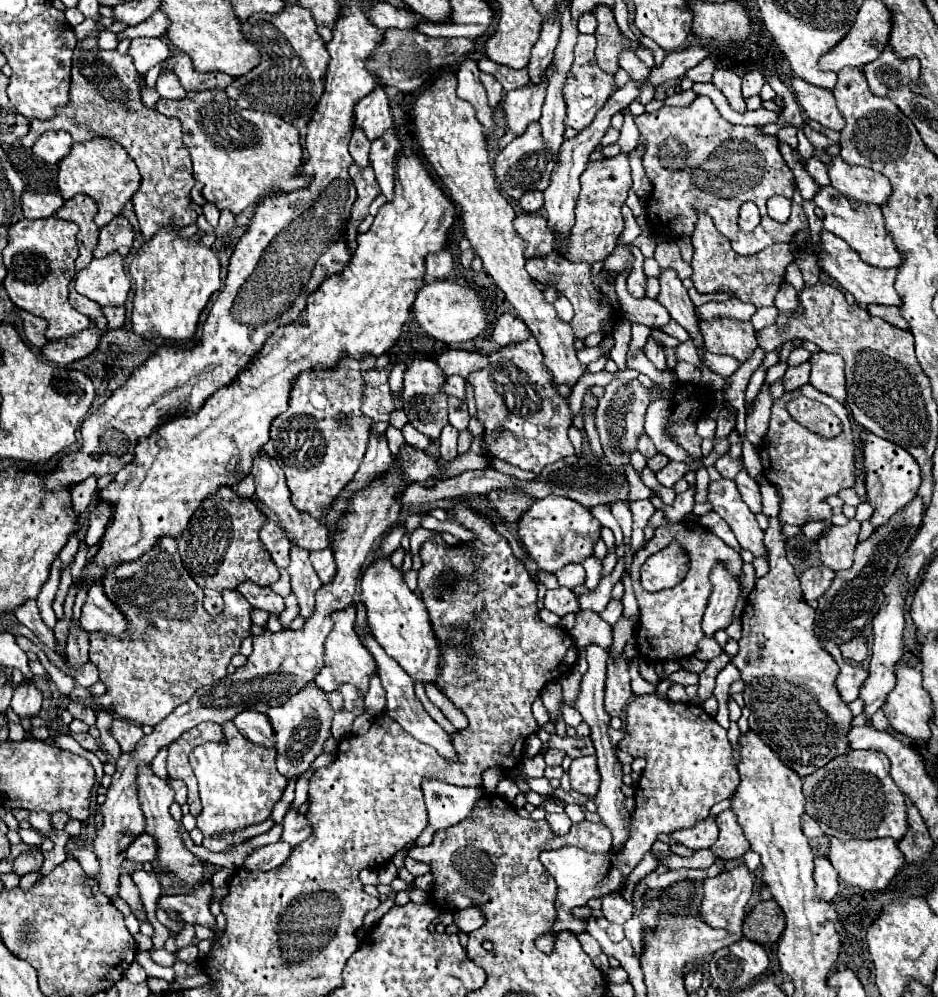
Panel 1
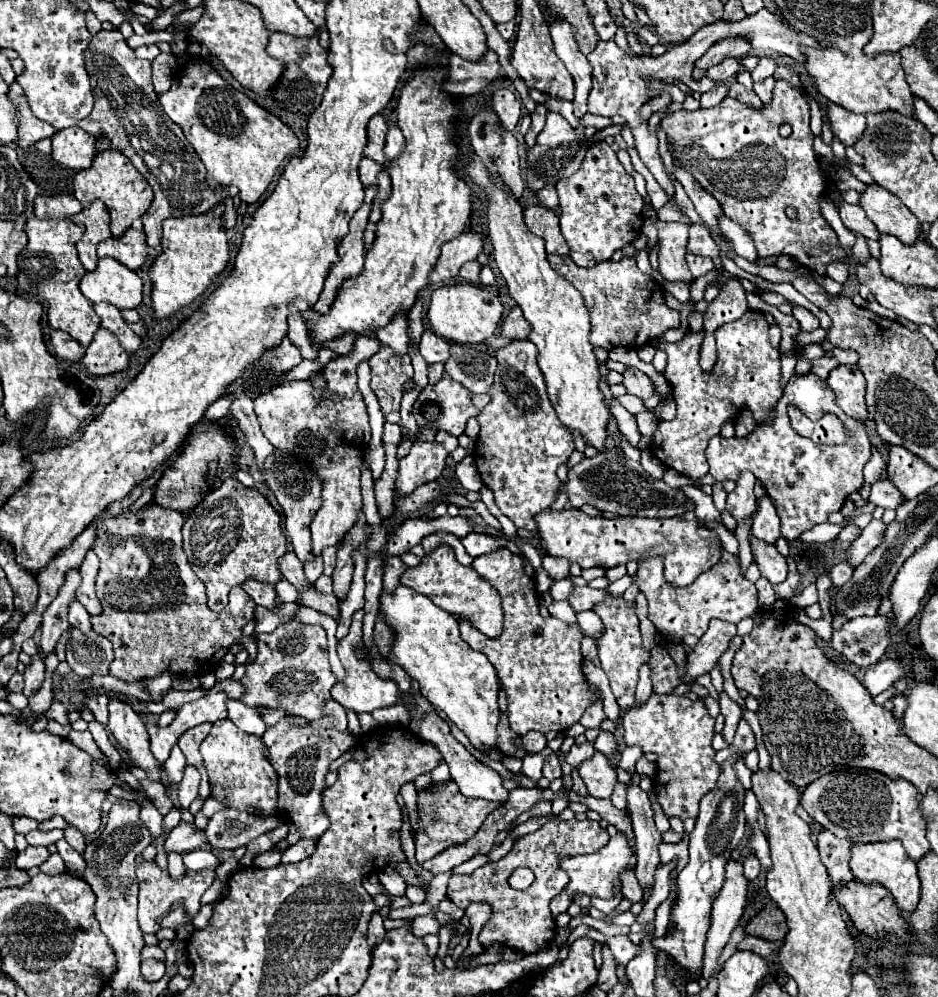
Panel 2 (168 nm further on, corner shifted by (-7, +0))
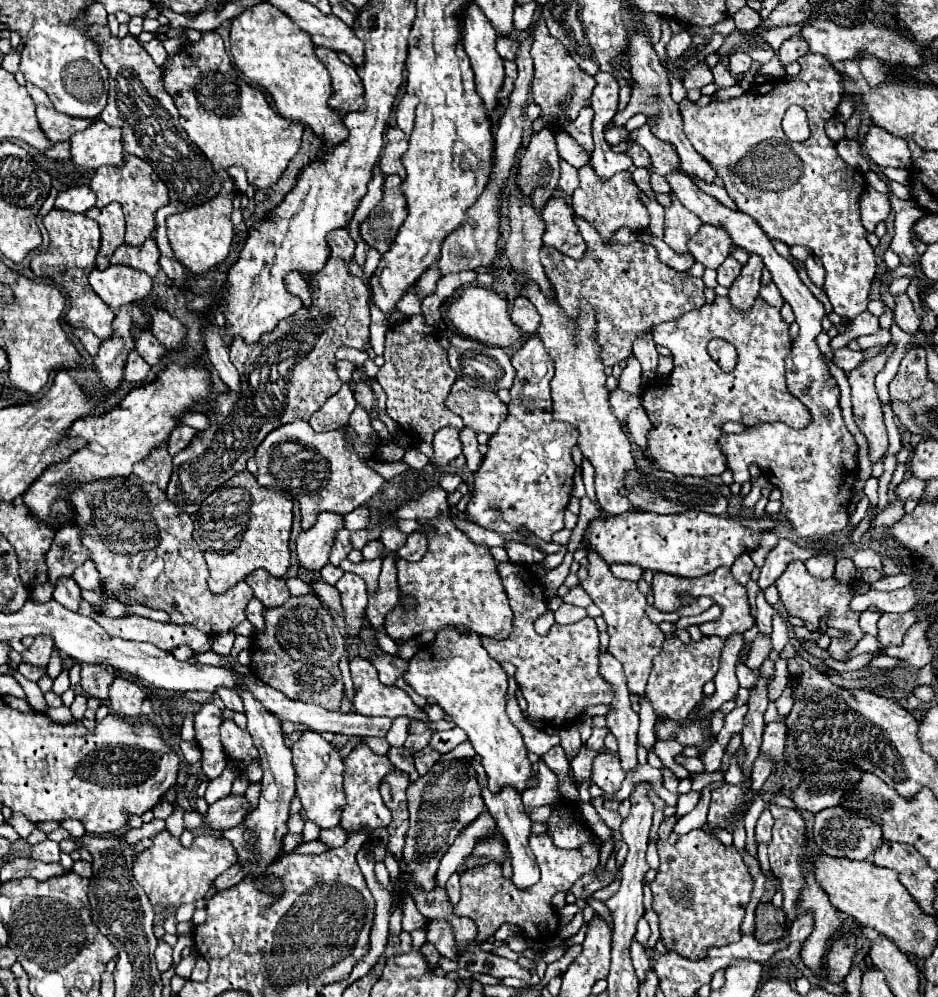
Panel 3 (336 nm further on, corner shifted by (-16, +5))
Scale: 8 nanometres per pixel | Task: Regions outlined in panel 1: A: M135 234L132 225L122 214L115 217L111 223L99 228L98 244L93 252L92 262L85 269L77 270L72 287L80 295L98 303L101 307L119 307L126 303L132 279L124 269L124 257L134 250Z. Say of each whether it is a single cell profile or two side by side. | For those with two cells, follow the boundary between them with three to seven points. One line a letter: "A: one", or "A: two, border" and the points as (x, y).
A: two, border (93, 258), (104, 256), (110, 252), (118, 253), (123, 258)

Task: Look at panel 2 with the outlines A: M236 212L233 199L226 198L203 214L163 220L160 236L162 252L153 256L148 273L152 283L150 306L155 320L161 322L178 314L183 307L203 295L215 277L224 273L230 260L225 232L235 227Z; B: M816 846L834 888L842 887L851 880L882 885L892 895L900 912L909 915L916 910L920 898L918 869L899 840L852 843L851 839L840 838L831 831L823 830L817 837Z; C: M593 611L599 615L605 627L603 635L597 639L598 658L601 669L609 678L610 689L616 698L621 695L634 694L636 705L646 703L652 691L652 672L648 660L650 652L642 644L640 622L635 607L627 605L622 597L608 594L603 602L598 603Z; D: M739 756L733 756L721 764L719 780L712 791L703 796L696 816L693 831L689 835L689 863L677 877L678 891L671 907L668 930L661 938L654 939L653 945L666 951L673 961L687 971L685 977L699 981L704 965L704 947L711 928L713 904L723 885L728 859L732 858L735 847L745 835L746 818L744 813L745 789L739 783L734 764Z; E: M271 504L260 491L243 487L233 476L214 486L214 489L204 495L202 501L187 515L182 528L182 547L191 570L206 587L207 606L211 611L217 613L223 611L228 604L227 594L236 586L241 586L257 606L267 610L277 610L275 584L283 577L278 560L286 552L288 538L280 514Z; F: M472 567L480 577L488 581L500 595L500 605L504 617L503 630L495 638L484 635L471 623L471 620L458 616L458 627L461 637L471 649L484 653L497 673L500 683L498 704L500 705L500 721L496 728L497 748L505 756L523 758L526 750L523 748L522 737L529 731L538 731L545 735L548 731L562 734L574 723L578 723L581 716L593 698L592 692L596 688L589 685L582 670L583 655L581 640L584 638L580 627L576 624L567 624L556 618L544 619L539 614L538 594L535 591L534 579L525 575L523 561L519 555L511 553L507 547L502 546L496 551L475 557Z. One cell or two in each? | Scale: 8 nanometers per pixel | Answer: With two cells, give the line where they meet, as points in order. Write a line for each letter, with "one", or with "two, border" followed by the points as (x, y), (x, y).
A: two, border (220, 203), (223, 205), (223, 210), (220, 214), (221, 227), (225, 230)
B: two, border (852, 843), (849, 848), (850, 857), (848, 865), (854, 879)
C: two, border (647, 662), (645, 661), (639, 668), (634, 694)
D: one
E: two, border (274, 584), (260, 582), (254, 578), (247, 578), (240, 585)
F: two, border (501, 688), (505, 694), (505, 716), (508, 726), (521, 737)

